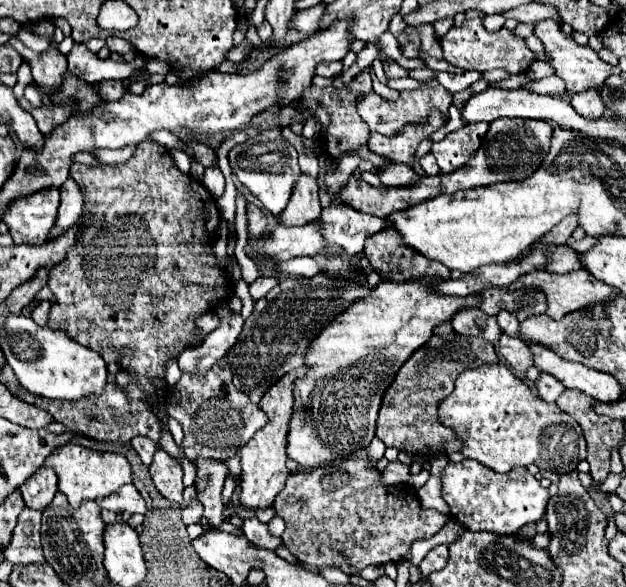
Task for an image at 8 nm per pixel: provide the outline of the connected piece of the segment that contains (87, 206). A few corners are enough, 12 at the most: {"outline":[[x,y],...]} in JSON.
{"outline":[[170,151],[72,165],[48,327],[156,391],[230,299],[220,211]]}

